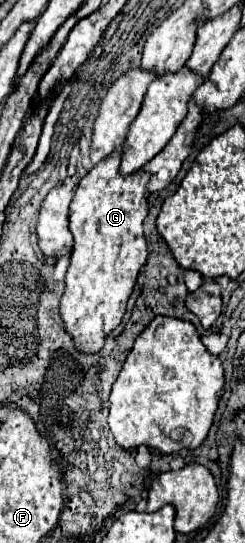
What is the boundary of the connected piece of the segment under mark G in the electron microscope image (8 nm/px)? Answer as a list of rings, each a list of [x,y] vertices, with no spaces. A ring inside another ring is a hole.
[[[121,151],[101,159],[79,183],[73,203],[71,203],[71,233],[75,237],[71,251],[71,265],[65,275],[65,293],[61,297],[61,317],[65,321],[67,333],[75,337],[79,349],[87,353],[97,353],[103,347],[103,339],[113,331],[127,309],[127,299],[133,291],[137,275],[147,261],[147,241],[143,237],[143,219],[147,217],[147,185],[151,173],[137,169],[129,175],[119,171]]]

